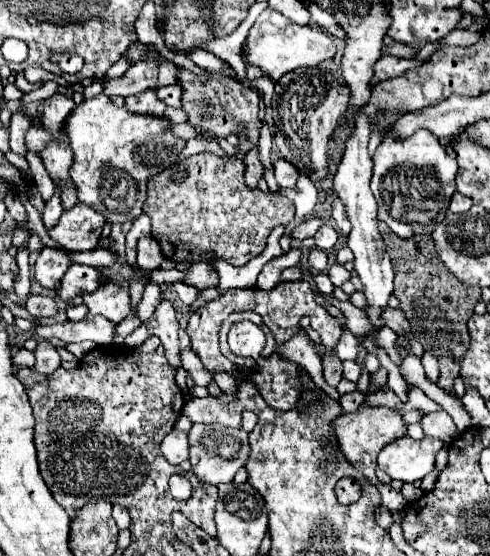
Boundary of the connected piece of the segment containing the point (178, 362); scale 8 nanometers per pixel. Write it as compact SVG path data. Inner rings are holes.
M160 301L160 305L156 307L154 315L146 321L146 327L152 335L156 335L162 341L168 365L178 371L182 367L182 359L180 359L180 345L178 345L178 319L176 319L176 311L172 307L170 301Z

